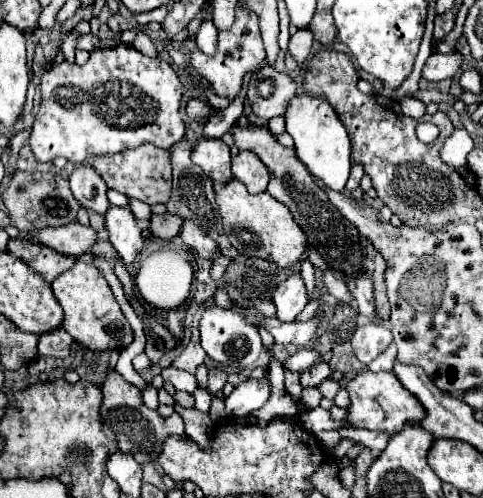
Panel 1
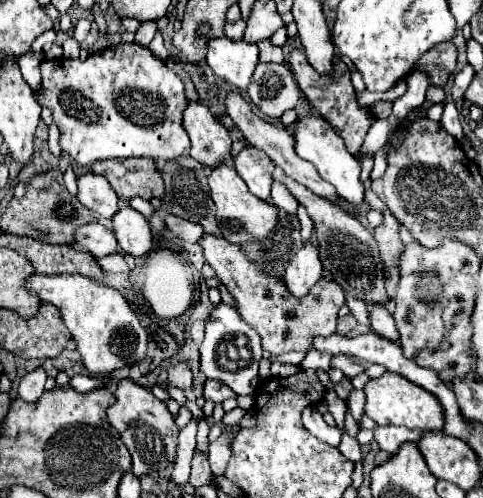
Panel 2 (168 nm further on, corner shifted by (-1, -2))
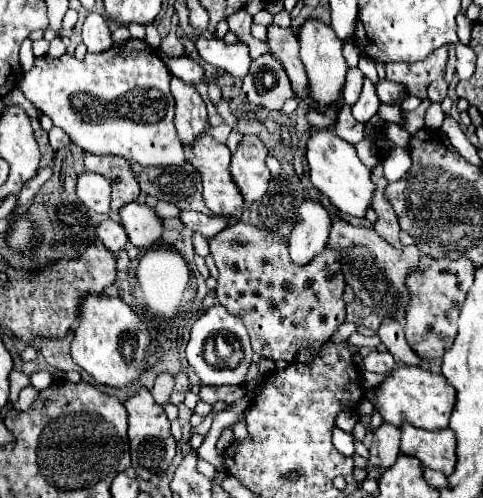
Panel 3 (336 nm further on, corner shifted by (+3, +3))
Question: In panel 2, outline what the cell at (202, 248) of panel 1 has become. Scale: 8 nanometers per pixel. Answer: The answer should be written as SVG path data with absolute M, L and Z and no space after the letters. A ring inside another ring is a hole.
M213 234L203 236L199 244L205 250L205 260L209 262L209 266L235 298L235 308L241 318L261 336L263 350L271 354L309 352L313 348L315 336L329 336L335 332L337 312L345 304L343 288L339 288L337 282L323 276L311 288L311 294L307 294L307 298L297 300L295 296L291 296L287 286L283 286L283 278L267 274L263 268L259 268L245 256L239 244L231 244L225 238L217 238Z

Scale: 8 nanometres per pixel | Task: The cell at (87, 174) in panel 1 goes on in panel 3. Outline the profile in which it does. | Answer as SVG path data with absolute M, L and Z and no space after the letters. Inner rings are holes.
M81 173L77 179L77 197L95 213L109 213L111 185L99 173Z

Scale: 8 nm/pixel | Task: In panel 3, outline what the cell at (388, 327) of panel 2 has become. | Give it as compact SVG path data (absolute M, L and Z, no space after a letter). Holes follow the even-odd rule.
M383 319L379 331L377 331L381 343L391 351L391 355L395 357L397 363L405 363L405 365L417 365L421 359L413 353L413 349L407 345L405 335L403 335L403 327L395 321L395 319Z

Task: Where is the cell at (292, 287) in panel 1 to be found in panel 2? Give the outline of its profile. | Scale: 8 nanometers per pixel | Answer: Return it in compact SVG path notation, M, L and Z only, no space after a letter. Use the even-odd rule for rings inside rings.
M309 242L303 244L303 248L299 248L297 254L289 260L283 280L295 298L303 298L321 276L323 264L319 260L319 250Z

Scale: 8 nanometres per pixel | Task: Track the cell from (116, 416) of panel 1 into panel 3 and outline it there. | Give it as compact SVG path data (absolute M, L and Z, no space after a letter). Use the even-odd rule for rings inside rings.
M141 387L137 393L133 393L123 405L129 415L127 435L129 435L129 445L131 445L131 467L135 469L137 477L151 479L153 475L167 471L167 467L171 465L171 461L175 457L177 443L169 431L169 419L165 415L163 407L155 403L149 389L145 389L145 387Z

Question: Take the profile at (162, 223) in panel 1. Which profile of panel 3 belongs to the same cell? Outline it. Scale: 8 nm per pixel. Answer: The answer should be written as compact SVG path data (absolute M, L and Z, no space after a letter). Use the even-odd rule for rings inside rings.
M181 211L179 219L191 233L201 233L207 239L217 235L219 231L223 231L229 225L229 221L223 217L207 217L207 215L195 213L195 211Z

